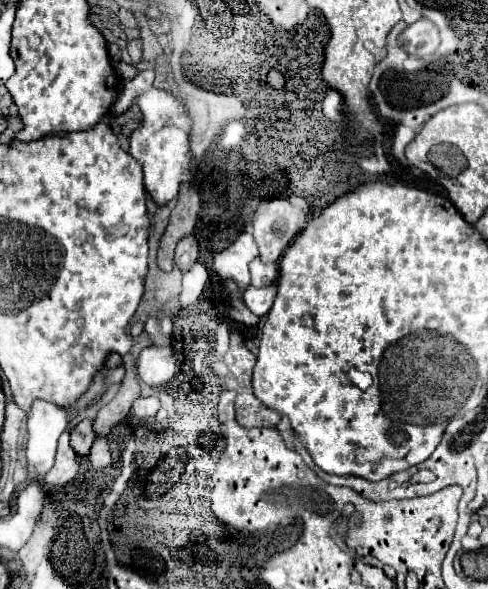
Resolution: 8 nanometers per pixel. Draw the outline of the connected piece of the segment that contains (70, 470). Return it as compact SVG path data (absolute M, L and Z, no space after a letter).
M65 429L65 433L59 437L59 447L57 447L57 459L55 465L51 467L51 471L45 475L43 483L47 487L57 487L57 485L65 485L71 483L75 479L79 471L79 461L75 451L69 445L69 429Z

